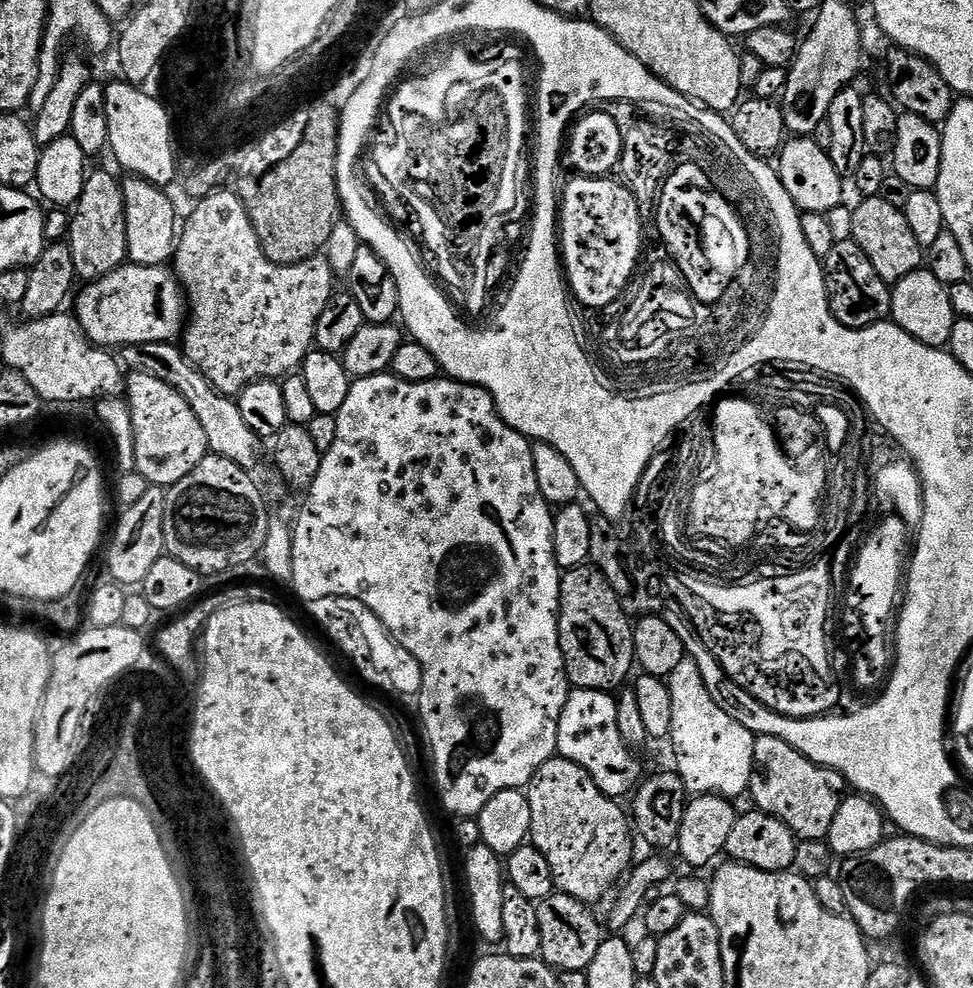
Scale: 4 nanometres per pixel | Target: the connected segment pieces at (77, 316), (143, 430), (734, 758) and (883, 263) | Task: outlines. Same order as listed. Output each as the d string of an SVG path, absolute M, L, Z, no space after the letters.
M125 262L101 280L85 283L83 287L76 300L74 319L88 337L89 345L97 349L123 350L129 344L162 344L181 331L182 288L171 267L143 268Z
M132 372L126 380L126 401L133 422L136 471L148 480L149 485L171 486L182 482L182 478L209 455L206 433L190 402L186 402L174 386L166 386L162 378Z
M685 659L667 676L670 690L670 706L674 710L674 722L670 745L676 751L675 771L679 772L684 789L690 794L718 795L727 798L745 795L752 777L754 742L756 736L742 722L734 722L706 690L702 674L694 661Z
M879 195L863 197L859 202L860 205L852 208L854 230L851 240L862 246L862 254L870 258L870 263L874 265L874 271L878 273L878 278L882 278L882 282L889 286L897 284L906 278L906 274L914 274L919 268L925 267L926 250L910 231L910 222L906 222L904 209L890 206L890 202Z

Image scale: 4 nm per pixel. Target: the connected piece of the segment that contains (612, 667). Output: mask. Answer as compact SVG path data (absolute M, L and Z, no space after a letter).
M595 566L570 568L561 575L560 645L564 673L572 688L611 693L623 689L624 679L633 675L636 664L633 627L610 582Z

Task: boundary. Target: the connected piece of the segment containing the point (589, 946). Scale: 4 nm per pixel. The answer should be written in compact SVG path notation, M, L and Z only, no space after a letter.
M556 890L551 896L536 904L538 910L538 931L542 933L540 956L545 964L560 972L587 972L602 939L602 924L596 921L593 909L575 900L573 896Z

